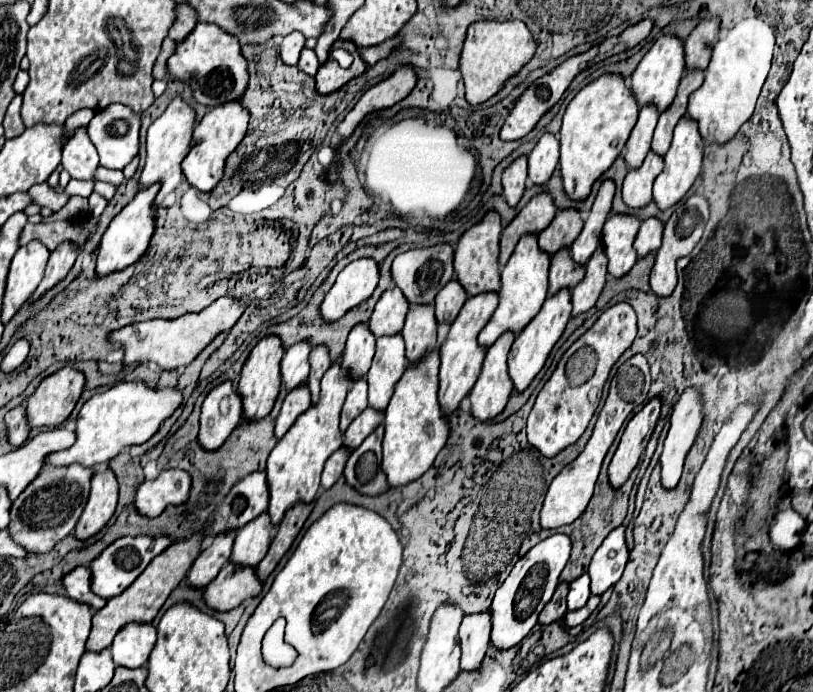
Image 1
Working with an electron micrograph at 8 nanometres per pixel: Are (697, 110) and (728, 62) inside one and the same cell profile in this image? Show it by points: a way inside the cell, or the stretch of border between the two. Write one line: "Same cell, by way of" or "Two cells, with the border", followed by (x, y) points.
Same cell, by way of (724, 89)

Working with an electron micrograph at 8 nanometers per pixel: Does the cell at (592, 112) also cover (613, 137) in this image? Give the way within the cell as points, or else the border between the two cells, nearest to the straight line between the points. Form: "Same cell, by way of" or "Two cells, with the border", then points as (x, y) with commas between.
Same cell, by way of (607, 112)

